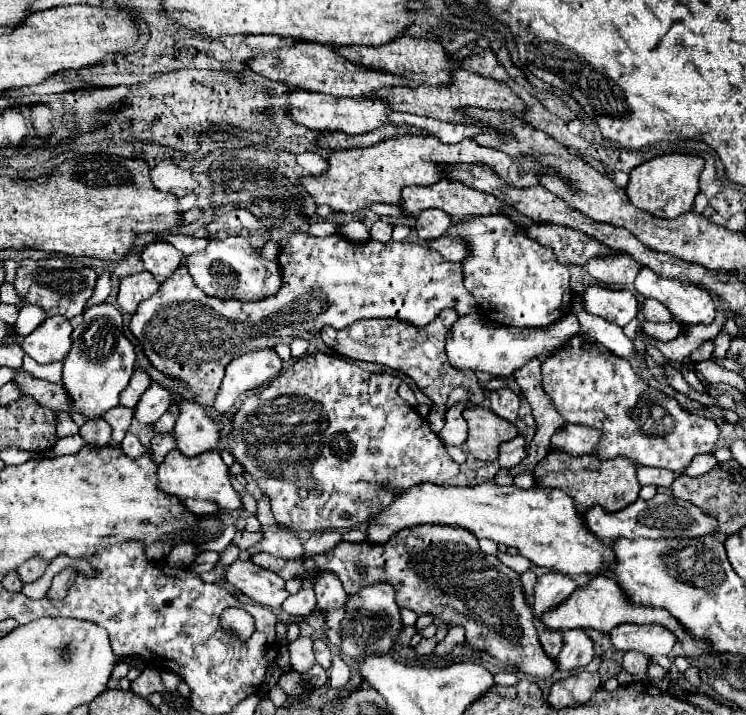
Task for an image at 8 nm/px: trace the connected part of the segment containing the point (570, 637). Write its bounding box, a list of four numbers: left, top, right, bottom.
[555,629,593,671]

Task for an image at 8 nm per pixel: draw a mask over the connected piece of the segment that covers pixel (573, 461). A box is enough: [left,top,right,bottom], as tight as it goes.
[533,451,639,513]

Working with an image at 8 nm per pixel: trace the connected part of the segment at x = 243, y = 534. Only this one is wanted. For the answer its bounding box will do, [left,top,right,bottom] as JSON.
[233,531,263,549]

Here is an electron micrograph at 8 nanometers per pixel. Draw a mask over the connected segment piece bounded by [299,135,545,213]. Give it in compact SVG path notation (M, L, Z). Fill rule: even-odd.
M393 137L387 139L383 143L377 143L373 147L367 149L349 149L349 151L333 151L327 159L329 167L323 175L317 177L301 177L301 185L305 187L305 191L313 197L313 201L325 203L329 205L333 211L337 213L353 213L359 209L369 207L371 203L389 203L389 205L397 205L401 201L401 187L407 185L433 185L435 181L439 181L441 177L445 177L445 173L441 169L435 167L435 163L441 165L453 165L453 163L487 163L495 169L497 175L501 175L501 179L505 179L505 183L513 185L513 187L529 187L529 185L537 185L537 177L533 175L535 171L545 171L535 159L513 159L507 153L501 153L497 149L489 149L489 147L481 147L477 145L473 139L465 139L457 145L445 145L439 139L429 139L429 137Z

